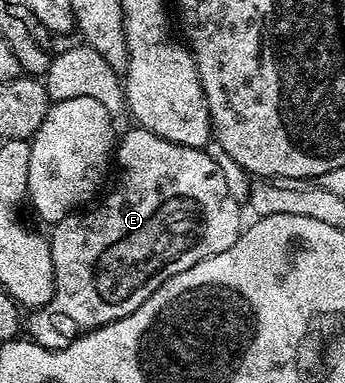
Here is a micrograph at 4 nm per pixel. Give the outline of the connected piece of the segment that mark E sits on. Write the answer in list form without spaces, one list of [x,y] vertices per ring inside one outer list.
[[[131,126],[131,129],[124,136],[122,133],[118,137],[117,147],[113,152],[113,164],[114,167],[119,167],[119,177],[116,178],[111,193],[104,198],[103,204],[96,203],[94,205],[96,208],[92,212],[76,210],[50,229],[49,241],[52,252],[53,274],[55,275],[55,289],[53,290],[52,300],[45,307],[47,317],[44,320],[39,317],[39,314],[29,315],[31,317],[28,320],[26,317],[25,332],[30,339],[36,342],[55,342],[51,340],[57,339],[62,334],[63,320],[72,320],[73,323],[80,324],[80,329],[90,330],[99,328],[102,324],[125,318],[129,314],[133,314],[133,310],[137,310],[137,306],[141,306],[141,302],[145,302],[145,298],[149,298],[149,294],[153,294],[162,284],[169,282],[169,278],[189,270],[189,266],[197,266],[197,262],[201,262],[205,258],[213,258],[213,254],[221,254],[221,250],[229,250],[229,246],[233,246],[233,242],[237,242],[239,233],[245,227],[245,220],[239,217],[239,204],[235,201],[230,186],[227,185],[227,176],[223,173],[222,166],[209,153],[210,151],[202,148],[186,148],[180,144],[174,144],[138,126]]]

